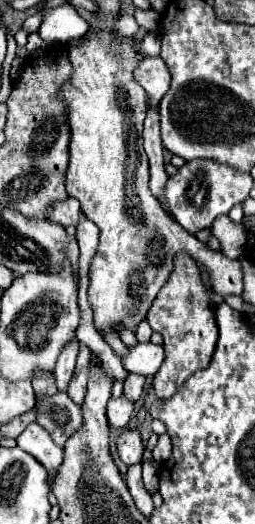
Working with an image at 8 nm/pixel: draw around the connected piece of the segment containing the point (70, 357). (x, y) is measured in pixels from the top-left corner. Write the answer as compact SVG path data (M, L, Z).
M73 338L73 342L69 342L63 352L59 354L59 360L57 360L57 366L55 366L55 378L57 378L57 386L59 386L59 392L65 392L67 388L67 382L71 380L73 376L73 368L75 368L75 362L77 362L77 354L79 354L79 340Z

